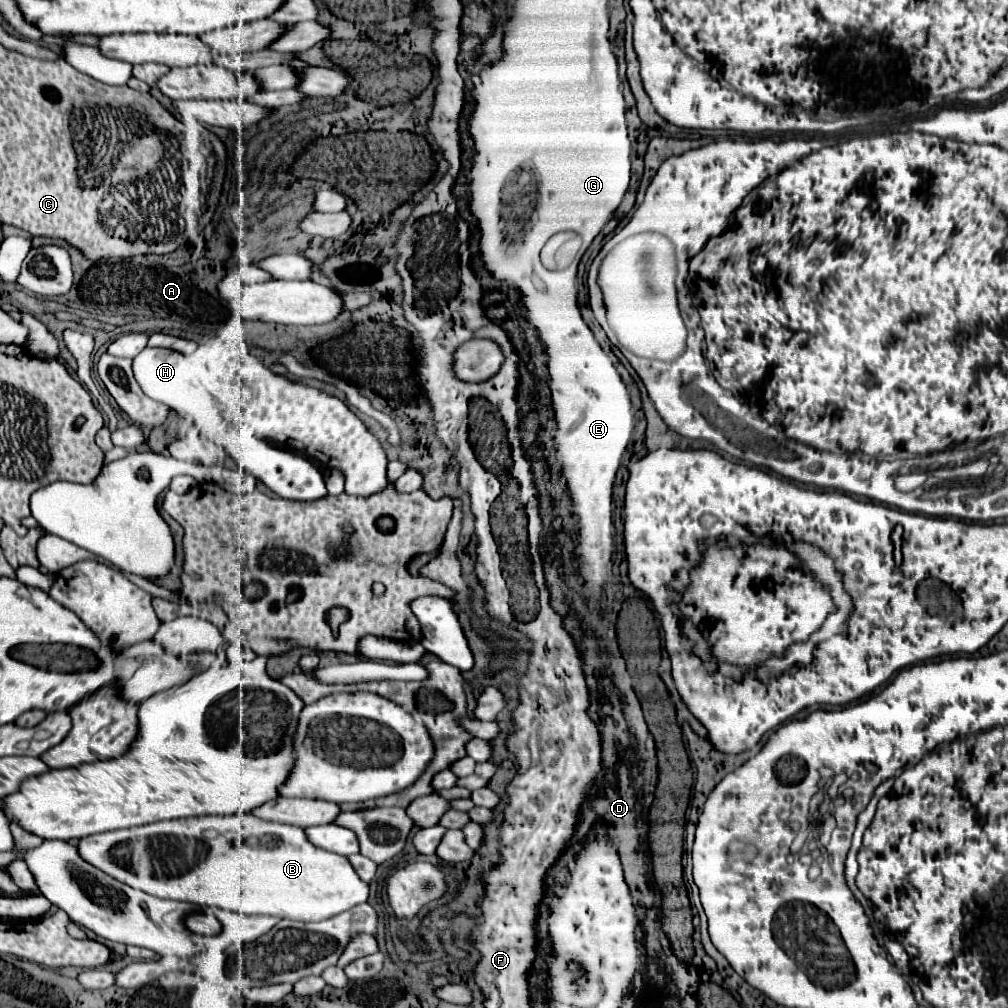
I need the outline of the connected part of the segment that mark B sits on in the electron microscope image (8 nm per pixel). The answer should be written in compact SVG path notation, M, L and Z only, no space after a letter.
M250 813L226 817L186 817L106 831L80 839L78 855L116 881L154 897L230 909L240 915L272 915L292 921L324 921L342 911L348 911L354 905L366 903L368 899L368 883L356 875L346 857L314 847L308 843L308 839L304 839L304 831L300 827L264 821Z

